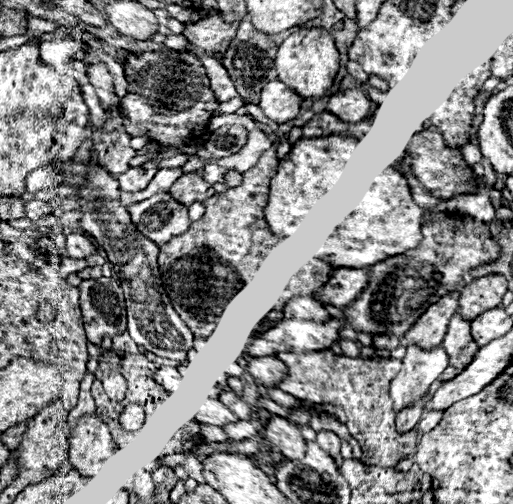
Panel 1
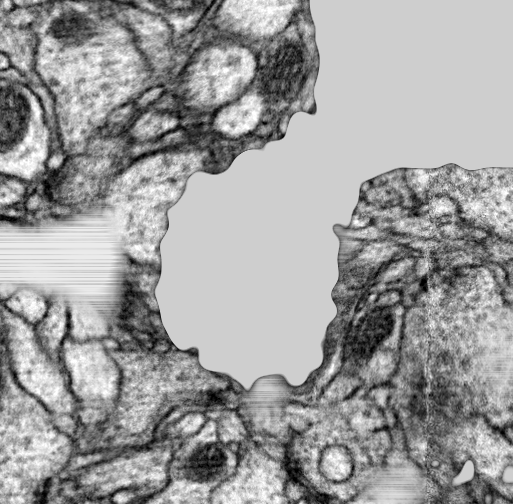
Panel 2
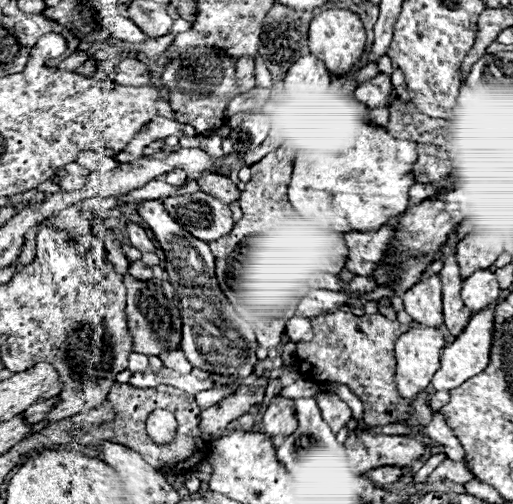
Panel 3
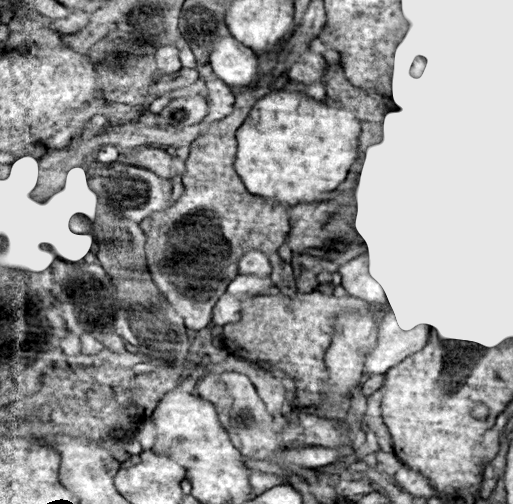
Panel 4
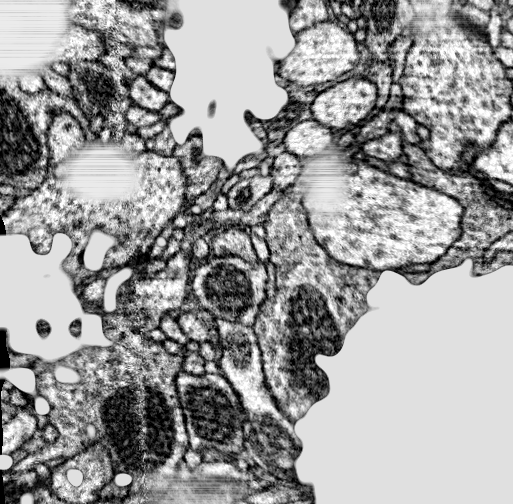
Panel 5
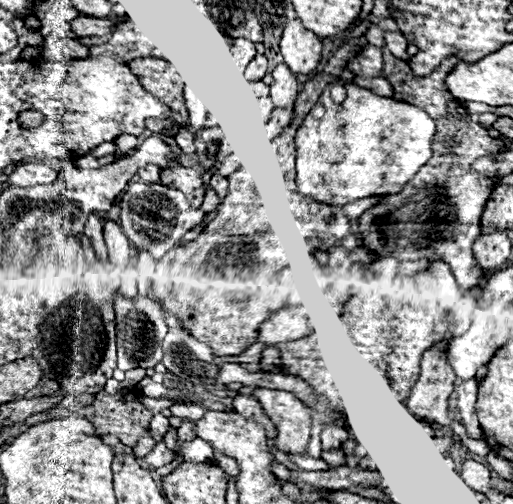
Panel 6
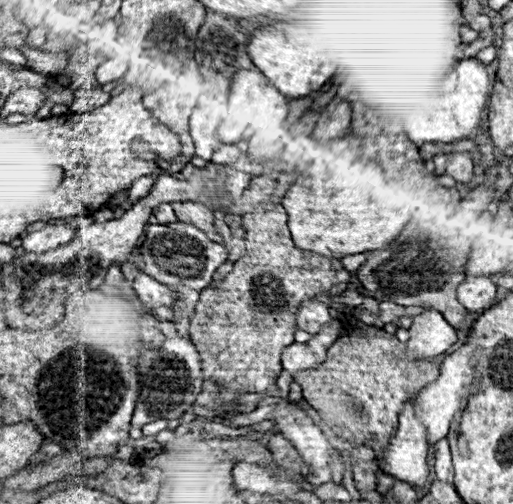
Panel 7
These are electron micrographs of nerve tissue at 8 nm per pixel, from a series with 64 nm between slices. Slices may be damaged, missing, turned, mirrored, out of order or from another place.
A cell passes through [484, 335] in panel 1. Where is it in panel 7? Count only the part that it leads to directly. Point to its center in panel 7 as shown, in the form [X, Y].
[476, 291]

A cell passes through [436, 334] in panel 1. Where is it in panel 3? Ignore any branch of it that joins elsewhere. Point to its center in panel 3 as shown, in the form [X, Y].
[424, 306]

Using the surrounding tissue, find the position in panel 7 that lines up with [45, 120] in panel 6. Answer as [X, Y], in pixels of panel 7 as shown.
[65, 175]

